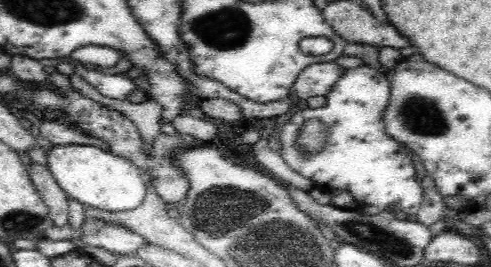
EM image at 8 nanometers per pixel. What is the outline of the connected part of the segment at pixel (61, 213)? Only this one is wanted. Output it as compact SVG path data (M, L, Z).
M32 163L28 167L30 179L33 181L46 209L53 219L54 226L62 227L68 224L68 200L70 197L59 187L46 167Z

